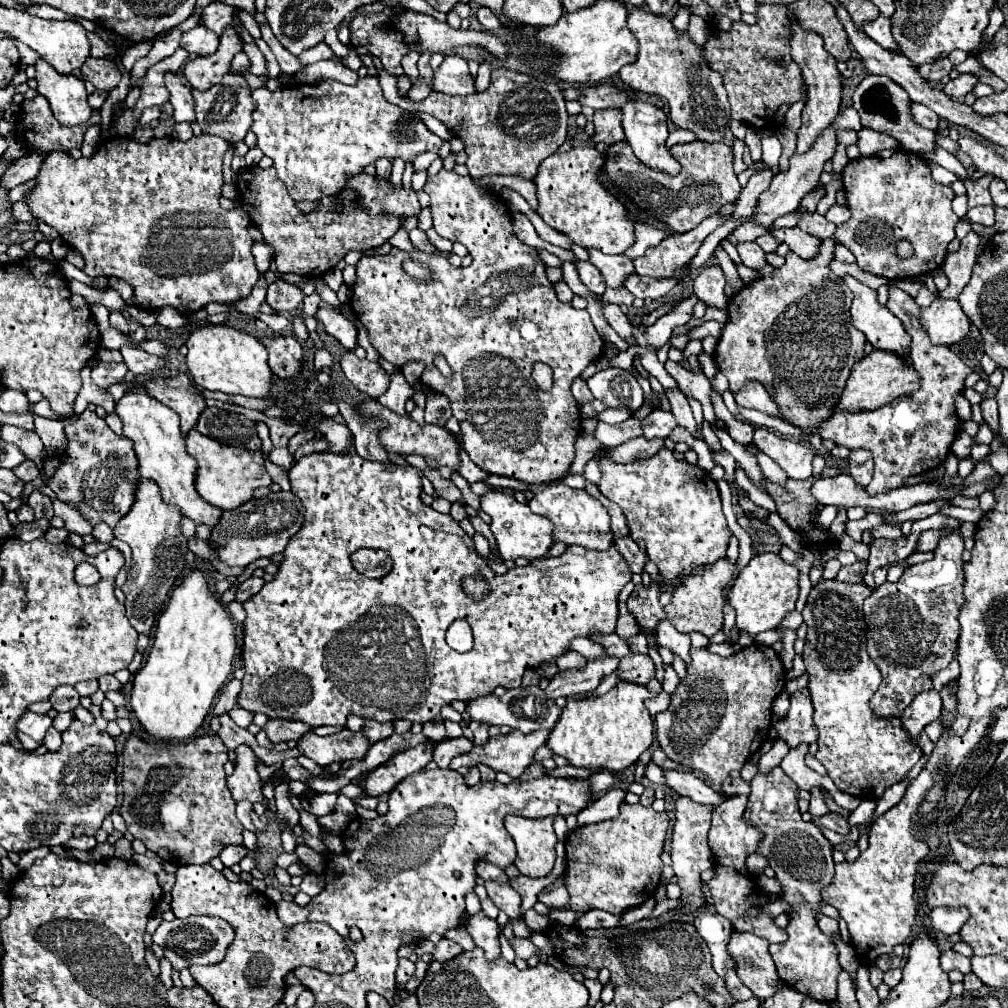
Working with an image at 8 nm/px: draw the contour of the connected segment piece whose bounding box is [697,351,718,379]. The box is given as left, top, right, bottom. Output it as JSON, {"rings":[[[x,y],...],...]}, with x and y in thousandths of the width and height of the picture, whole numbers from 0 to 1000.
{"rings":[[[694,348],[691,353],[700,374],[702,374],[702,376],[707,376],[712,369],[712,365],[710,364],[706,353],[698,348]]]}

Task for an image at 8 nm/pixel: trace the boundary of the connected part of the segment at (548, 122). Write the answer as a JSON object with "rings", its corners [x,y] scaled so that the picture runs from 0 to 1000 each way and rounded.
{"rings":[[[492,66],[482,90],[464,96],[448,96],[442,92],[427,92],[419,100],[409,100],[395,92],[393,76],[377,70],[377,86],[387,102],[409,112],[425,112],[437,118],[444,130],[460,142],[462,166],[467,176],[514,174],[528,180],[536,162],[554,150],[562,140],[563,114],[556,86],[548,80],[520,74],[502,66]]]}

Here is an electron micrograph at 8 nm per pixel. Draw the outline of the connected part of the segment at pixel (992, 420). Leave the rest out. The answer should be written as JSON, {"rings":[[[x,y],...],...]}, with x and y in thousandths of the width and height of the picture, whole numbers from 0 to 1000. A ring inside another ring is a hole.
{"rings":[[[986,394],[974,396],[972,404],[974,404],[974,414],[976,414],[976,418],[984,424],[984,428],[988,428],[988,422],[990,422],[990,400],[988,400],[988,396],[986,396]]]}

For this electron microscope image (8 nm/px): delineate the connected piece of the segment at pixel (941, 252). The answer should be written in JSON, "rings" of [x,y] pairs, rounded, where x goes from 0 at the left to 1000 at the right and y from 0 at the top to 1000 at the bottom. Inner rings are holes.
{"rings":[[[891,150],[883,158],[851,156],[841,160],[835,176],[845,215],[837,223],[831,223],[827,237],[845,247],[853,267],[879,277],[901,277],[905,275],[903,271],[909,275],[919,273],[937,261],[938,245],[948,235],[946,225],[952,215],[942,205],[946,189],[923,176],[923,168],[915,156],[905,150]],[[891,237],[905,241],[907,255],[891,257],[887,253]]]}

